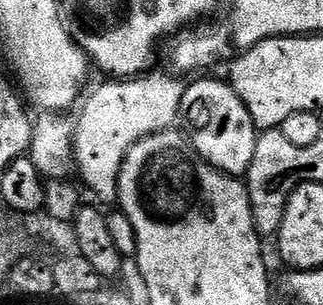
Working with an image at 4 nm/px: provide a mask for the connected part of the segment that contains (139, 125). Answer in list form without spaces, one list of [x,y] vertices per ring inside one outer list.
[[[172,73],[150,74],[128,80],[106,81],[88,99],[85,98],[80,117],[75,120],[73,162],[82,175],[81,182],[90,187],[101,206],[113,206],[119,200],[117,179],[120,177],[121,163],[133,146],[152,134],[173,128],[179,120],[181,101],[187,89],[185,82],[182,83],[183,80]]]

